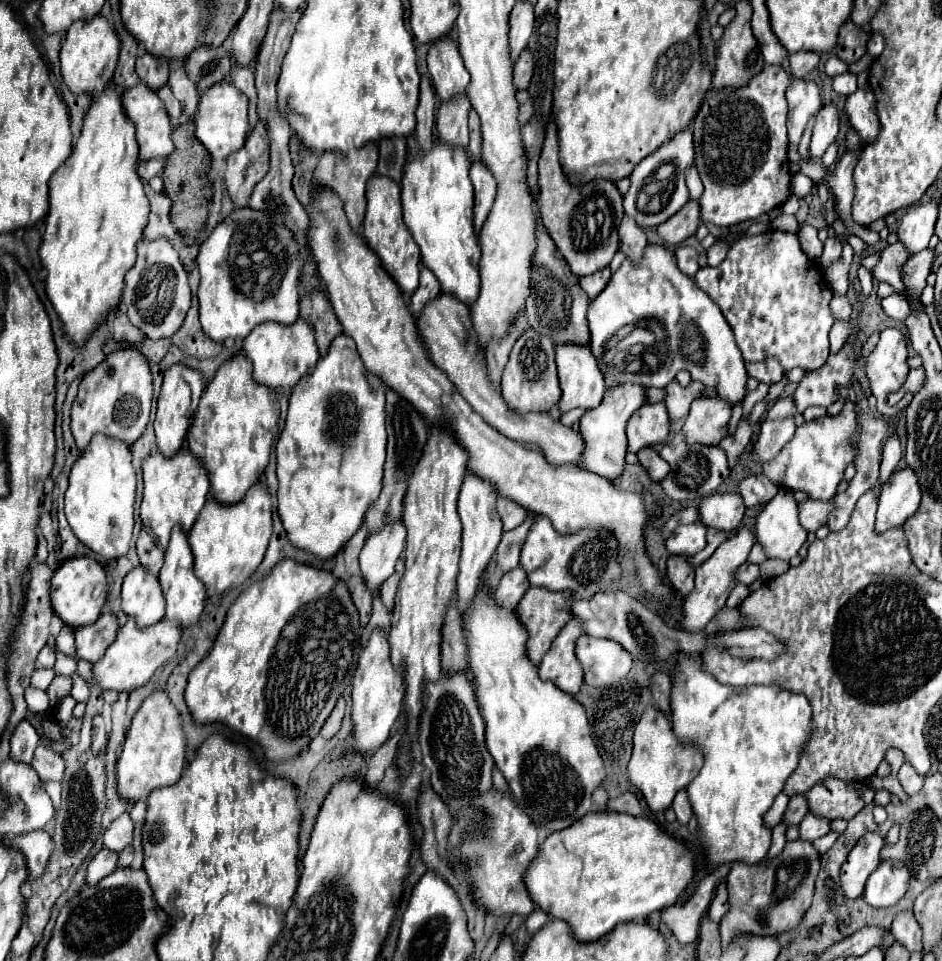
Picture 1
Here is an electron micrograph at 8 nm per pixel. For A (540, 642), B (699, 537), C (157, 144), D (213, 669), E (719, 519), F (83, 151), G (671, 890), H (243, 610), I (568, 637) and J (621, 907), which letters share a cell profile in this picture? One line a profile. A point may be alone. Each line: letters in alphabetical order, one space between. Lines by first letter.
A
B
C
D H
E
F
G J
I

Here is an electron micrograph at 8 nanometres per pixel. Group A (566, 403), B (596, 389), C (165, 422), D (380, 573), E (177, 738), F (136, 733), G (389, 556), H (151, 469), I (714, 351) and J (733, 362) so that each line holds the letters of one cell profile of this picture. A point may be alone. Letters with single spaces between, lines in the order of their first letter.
A B
C
D G
E F
H
I J

